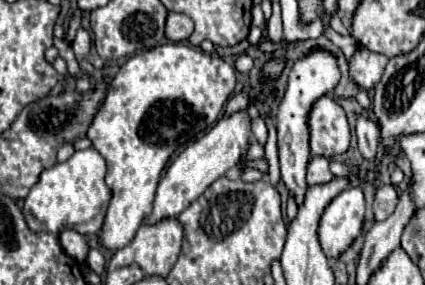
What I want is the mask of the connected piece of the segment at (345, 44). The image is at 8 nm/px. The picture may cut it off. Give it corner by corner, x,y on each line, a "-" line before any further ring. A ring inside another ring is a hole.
328,27
324,31
324,36
329,40
332,40
338,48
340,48
340,52
344,54
344,58
350,62
352,60
352,56
354,56
354,52
356,52
356,42
354,42
354,38
351,35
349,36
341,36
337,32
335,32
332,27

